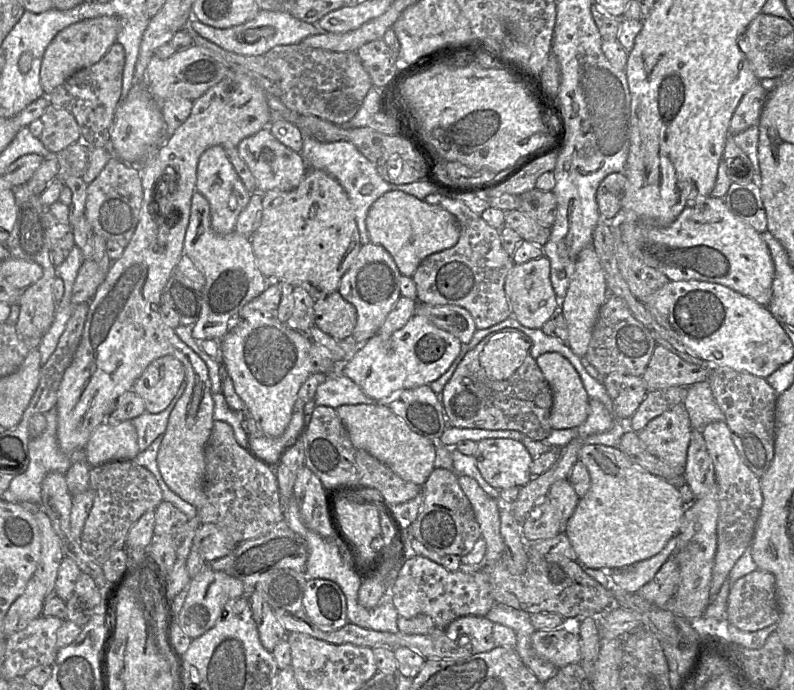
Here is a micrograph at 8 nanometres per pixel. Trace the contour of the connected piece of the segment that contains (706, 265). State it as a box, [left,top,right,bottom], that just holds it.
[619,196,775,307]

